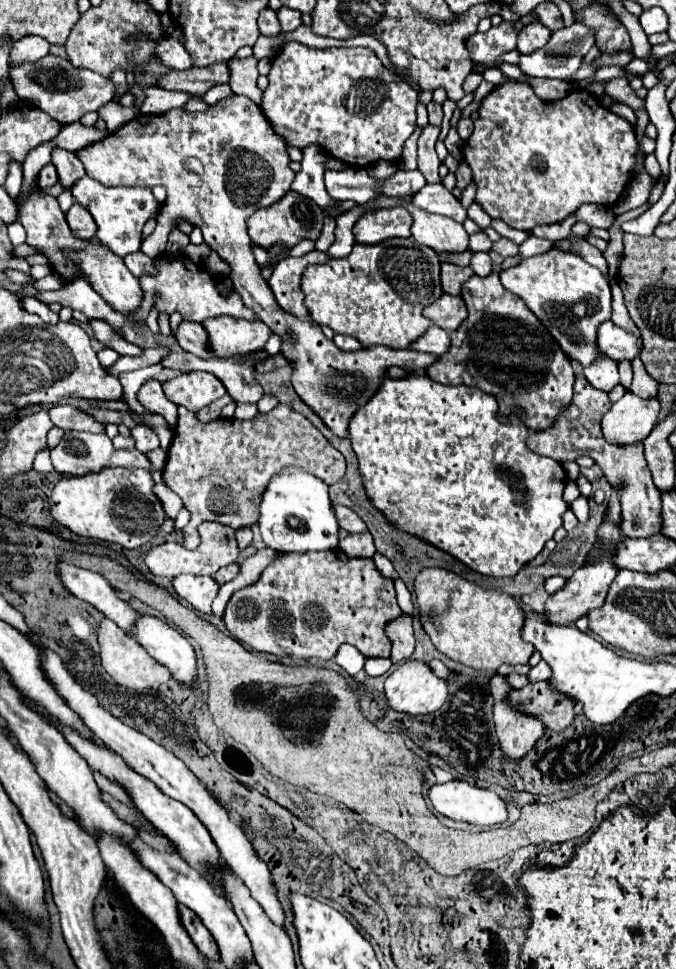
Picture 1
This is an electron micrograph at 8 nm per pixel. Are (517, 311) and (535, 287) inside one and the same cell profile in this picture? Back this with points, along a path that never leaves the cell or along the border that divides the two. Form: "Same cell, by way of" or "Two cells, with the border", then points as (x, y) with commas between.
Two cells, with the border (499, 274), (504, 288), (517, 294), (517, 297), (524, 300), (528, 308), (538, 317), (538, 320), (552, 334), (554, 340), (560, 346)

